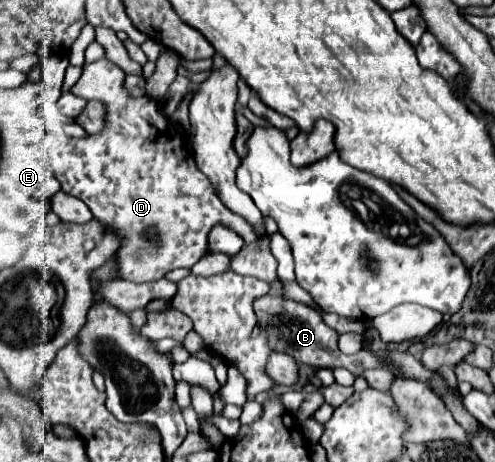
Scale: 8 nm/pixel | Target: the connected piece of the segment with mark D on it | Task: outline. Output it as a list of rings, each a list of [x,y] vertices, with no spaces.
[[[108,59],[84,63],[82,75],[70,91],[74,95],[84,97],[86,101],[98,99],[104,103],[104,129],[98,135],[90,135],[88,139],[68,139],[50,155],[56,179],[62,183],[62,191],[82,199],[92,211],[94,219],[98,219],[106,229],[118,235],[120,247],[114,255],[114,261],[120,279],[132,283],[146,283],[162,279],[172,269],[192,267],[210,251],[208,233],[216,225],[236,231],[244,239],[244,245],[254,243],[256,237],[254,233],[250,233],[250,225],[246,225],[242,217],[230,213],[222,205],[222,201],[218,201],[210,179],[198,169],[190,149],[186,147],[186,141],[182,141],[182,129],[166,117],[156,99],[146,95],[130,97],[124,79],[126,73]]]

